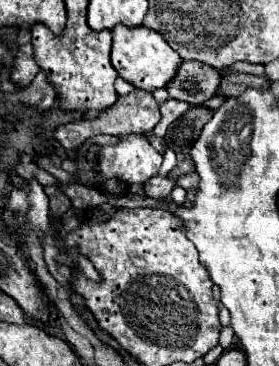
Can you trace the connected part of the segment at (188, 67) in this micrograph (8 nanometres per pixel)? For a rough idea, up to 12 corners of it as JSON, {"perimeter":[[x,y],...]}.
{"perimeter":[[185,61],[169,97],[197,107],[215,95],[219,71]]}

